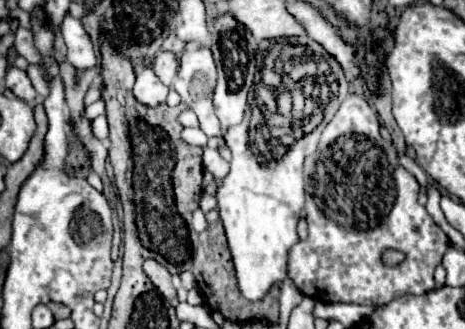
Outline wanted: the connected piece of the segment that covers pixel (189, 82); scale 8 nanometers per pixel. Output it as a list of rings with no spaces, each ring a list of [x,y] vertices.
[[[197,45],[185,47],[185,53],[179,61],[179,75],[177,75],[177,81],[173,83],[173,89],[181,95],[183,103],[195,111],[195,115],[199,119],[199,127],[207,137],[221,135],[221,125],[219,125],[219,119],[215,117],[213,103],[211,103],[215,79],[217,79],[217,73],[215,73],[215,63],[213,63],[213,55],[211,55],[209,47],[197,47]]]

